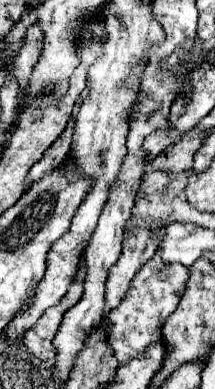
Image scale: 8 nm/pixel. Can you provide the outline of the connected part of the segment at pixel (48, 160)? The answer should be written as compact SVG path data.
M71 115L67 129L51 143L51 147L43 153L43 157L31 167L29 175L27 175L27 187L31 183L37 183L39 179L43 179L43 175L59 169L63 165L63 161L69 155L69 147L71 147L71 135L73 135L73 125L75 125L75 115Z

